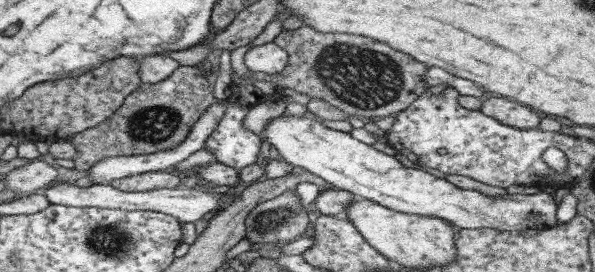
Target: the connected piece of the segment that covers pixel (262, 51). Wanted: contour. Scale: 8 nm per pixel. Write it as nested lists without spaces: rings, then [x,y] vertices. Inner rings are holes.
[[[273,41],[247,49],[243,56],[245,68],[251,72],[277,74],[286,67],[287,53]]]

